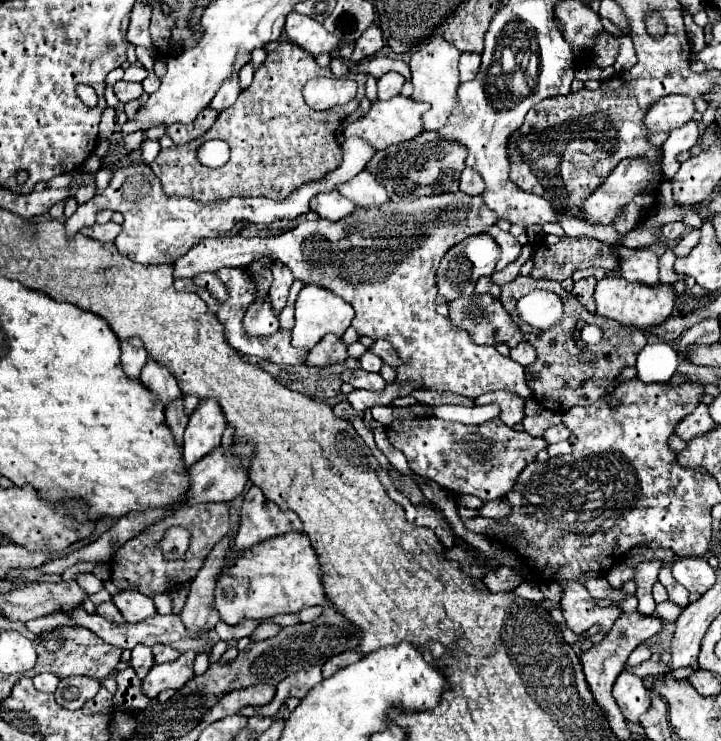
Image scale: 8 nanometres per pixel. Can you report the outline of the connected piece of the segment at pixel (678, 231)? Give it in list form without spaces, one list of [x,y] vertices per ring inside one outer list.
[[[669,222],[663,226],[663,236],[669,240],[679,240],[685,232],[685,224],[683,222]]]

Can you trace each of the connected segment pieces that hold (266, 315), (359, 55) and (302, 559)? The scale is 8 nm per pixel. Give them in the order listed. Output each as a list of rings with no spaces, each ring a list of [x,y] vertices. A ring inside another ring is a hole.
[[[267,296],[249,306],[249,310],[245,312],[245,318],[243,318],[243,328],[245,328],[247,336],[251,336],[251,338],[265,338],[279,330],[277,316],[273,314]]]
[[[371,26],[371,28],[355,42],[355,52],[353,52],[351,60],[353,60],[353,62],[361,62],[361,60],[373,56],[381,46],[383,46],[383,36],[381,36],[381,32],[379,32],[377,26]]]
[[[287,532],[253,546],[245,556],[229,562],[215,588],[215,610],[227,624],[237,624],[243,618],[267,618],[283,612],[299,612],[307,606],[327,604],[321,562],[309,538],[299,532]]]

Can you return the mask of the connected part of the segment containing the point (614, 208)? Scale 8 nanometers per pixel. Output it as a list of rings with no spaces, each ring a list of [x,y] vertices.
[[[623,160],[609,178],[583,202],[583,212],[589,222],[609,224],[613,216],[643,188],[649,186],[651,172],[645,160]]]

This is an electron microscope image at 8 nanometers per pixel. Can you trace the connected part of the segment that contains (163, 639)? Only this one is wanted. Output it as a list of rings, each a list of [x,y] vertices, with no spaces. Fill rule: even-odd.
[[[77,606],[73,610],[69,610],[69,614],[75,618],[75,626],[83,626],[91,632],[95,632],[101,640],[105,640],[107,644],[111,646],[117,646],[117,648],[129,648],[133,650],[137,644],[145,644],[145,646],[153,646],[157,642],[161,644],[167,644],[171,648],[177,648],[177,650],[197,650],[197,658],[195,658],[195,674],[203,674],[205,668],[209,668],[209,650],[205,650],[205,644],[209,642],[209,636],[207,632],[201,632],[197,636],[189,636],[189,630],[185,628],[183,620],[179,614],[167,614],[167,616],[161,616],[157,614],[155,618],[151,620],[143,620],[143,622],[137,622],[137,624],[115,624],[115,622],[109,622],[105,618],[101,618],[99,614],[87,614],[83,610],[83,606]]]

